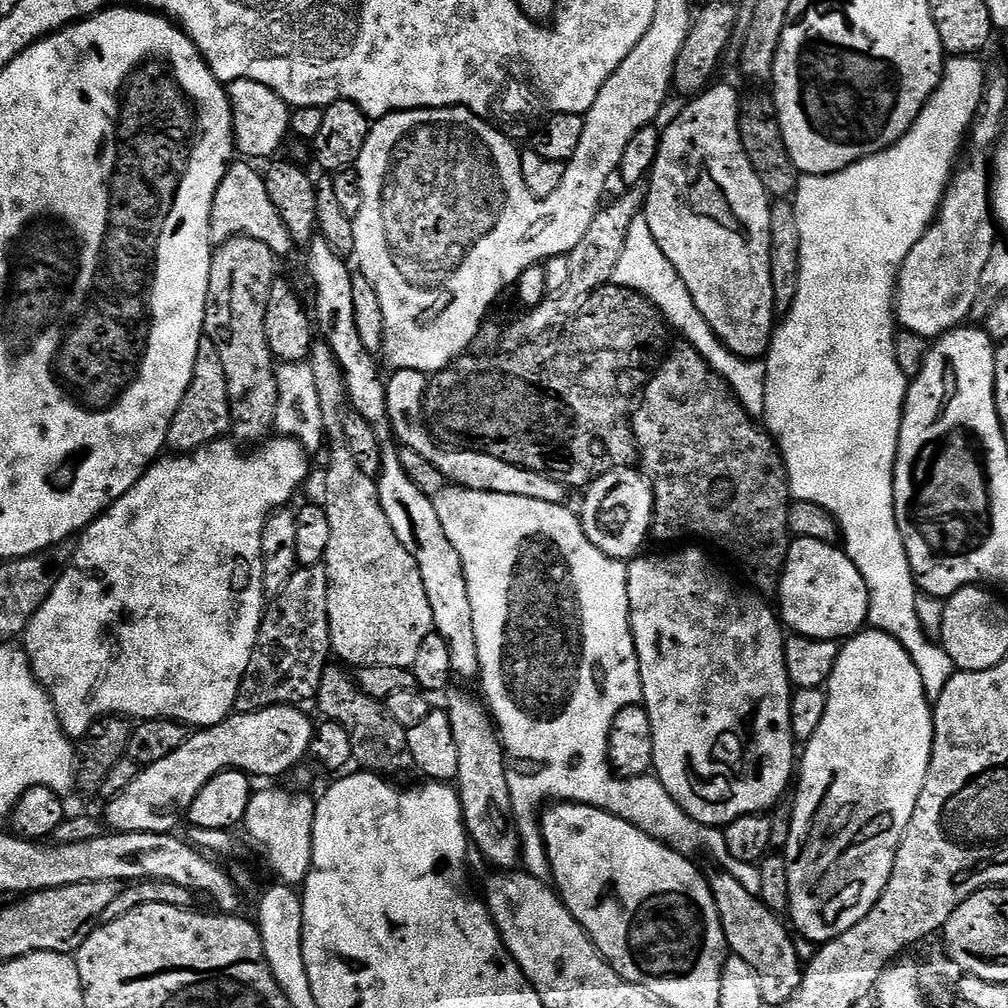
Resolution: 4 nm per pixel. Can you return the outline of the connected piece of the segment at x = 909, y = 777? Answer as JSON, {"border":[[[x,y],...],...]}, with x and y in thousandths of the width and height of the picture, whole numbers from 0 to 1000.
{"border":[[[857,625],[844,632],[834,642],[831,649],[831,657],[827,657],[827,665],[823,669],[819,680],[820,690],[818,692],[818,707],[812,717],[802,736],[797,739],[796,749],[792,754],[792,777],[790,782],[790,794],[786,798],[786,818],[782,828],[782,837],[776,842],[777,852],[782,858],[782,903],[781,908],[786,909],[785,920],[794,924],[797,932],[805,934],[813,938],[821,936],[822,933],[830,933],[847,915],[855,915],[859,907],[871,895],[875,883],[879,883],[879,875],[883,875],[883,867],[887,863],[887,851],[893,838],[893,832],[897,830],[899,819],[907,808],[907,800],[911,800],[911,788],[915,784],[915,776],[921,767],[923,760],[923,748],[925,747],[925,702],[921,690],[917,688],[915,675],[903,652],[897,643],[886,631],[878,627]]]}

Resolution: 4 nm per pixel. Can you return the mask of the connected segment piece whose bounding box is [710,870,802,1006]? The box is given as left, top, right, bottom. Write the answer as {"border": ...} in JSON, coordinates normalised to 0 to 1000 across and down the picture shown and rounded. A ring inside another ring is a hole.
{"border":[[[714,863],[704,873],[704,884],[710,896],[710,906],[714,908],[718,936],[725,947],[736,949],[746,959],[759,997],[777,998],[792,982],[796,967],[796,953],[790,944],[787,930],[782,930],[783,922],[774,918],[775,910],[771,906],[765,905],[757,893],[742,885],[740,879],[736,879],[736,875],[732,875],[721,864]]]}

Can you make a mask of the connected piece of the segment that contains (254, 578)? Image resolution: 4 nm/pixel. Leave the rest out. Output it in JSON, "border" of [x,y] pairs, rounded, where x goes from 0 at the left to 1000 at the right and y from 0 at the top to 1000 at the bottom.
{"border":[[[219,435],[212,440],[205,440],[202,444],[198,444],[194,448],[184,448],[182,450],[168,451],[168,456],[159,454],[148,462],[141,470],[141,474],[137,474],[137,478],[133,478],[133,482],[129,482],[129,486],[125,486],[125,490],[121,490],[121,494],[117,494],[117,498],[113,498],[102,510],[95,513],[82,528],[78,529],[77,535],[74,537],[75,549],[71,555],[71,561],[62,569],[62,573],[58,577],[58,581],[54,581],[54,585],[46,593],[46,597],[42,597],[42,601],[34,609],[34,613],[28,618],[28,624],[25,625],[22,632],[22,646],[28,652],[28,657],[32,665],[33,671],[41,680],[50,688],[52,701],[55,703],[56,711],[60,714],[60,720],[63,724],[64,730],[68,732],[78,732],[84,730],[90,724],[92,718],[96,717],[104,710],[117,710],[120,712],[132,712],[136,715],[140,714],[176,714],[177,717],[186,720],[190,724],[207,722],[216,716],[220,716],[224,711],[231,709],[234,700],[234,689],[237,687],[238,678],[241,670],[244,669],[246,660],[248,660],[249,649],[253,644],[254,634],[257,631],[258,618],[262,613],[264,604],[264,588],[262,585],[262,555],[260,554],[260,522],[265,518],[266,513],[271,508],[281,505],[282,500],[298,483],[302,480],[302,475],[306,472],[306,456],[301,444],[294,439],[293,437],[285,435],[270,435],[265,438],[259,439],[257,443],[247,452],[238,452],[239,445],[233,439],[225,440],[225,436]]]}

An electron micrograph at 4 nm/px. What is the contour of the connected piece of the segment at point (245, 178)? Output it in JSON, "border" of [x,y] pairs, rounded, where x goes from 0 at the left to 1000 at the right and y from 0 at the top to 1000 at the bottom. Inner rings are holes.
{"border":[[[231,161],[226,164],[224,173],[212,192],[212,200],[208,208],[208,232],[211,243],[217,244],[225,238],[241,236],[261,242],[275,256],[282,256],[292,248],[286,228],[281,224],[276,208],[272,206],[265,191],[262,175],[254,172],[249,162]]]}

